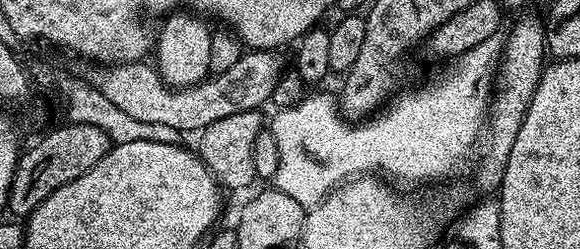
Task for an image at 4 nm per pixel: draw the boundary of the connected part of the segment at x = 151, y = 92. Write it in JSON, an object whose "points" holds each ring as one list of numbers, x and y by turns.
{"points":[[267,49,248,50,232,68,225,69,225,73,212,74,199,83,194,83,188,87,170,87,159,76,156,68,145,61,108,66,100,70,103,72,96,79,93,79,93,84,105,97,113,101,113,105,117,105,119,109,129,113,129,117,135,121,169,125,170,128,177,129,182,133,188,133,188,131,202,133,209,125,213,125,213,121,221,121,221,117,230,117,233,113,260,110,264,106,262,103,266,104,270,100,273,89,283,71,283,65,274,55,276,55,274,52]]}

